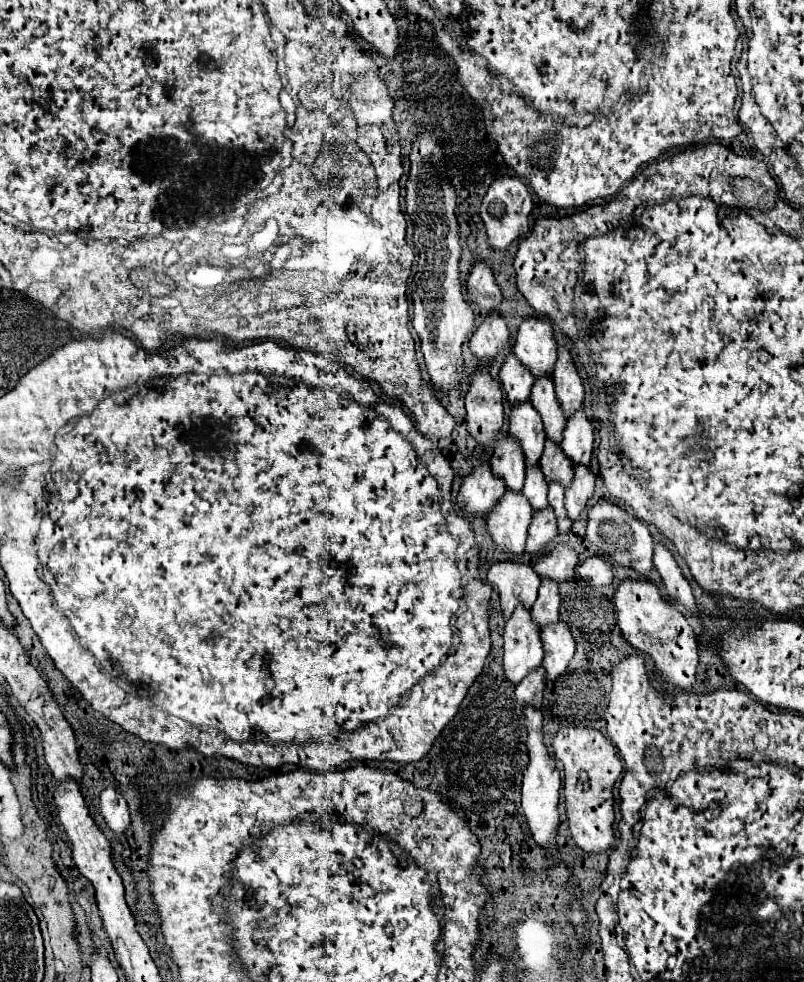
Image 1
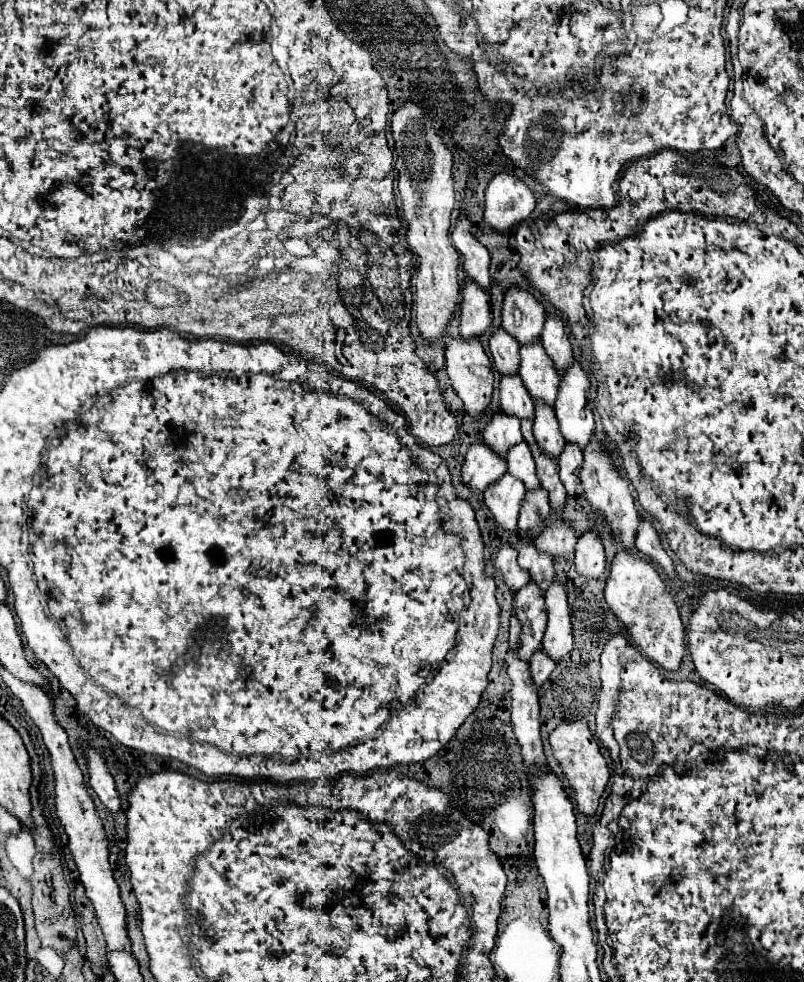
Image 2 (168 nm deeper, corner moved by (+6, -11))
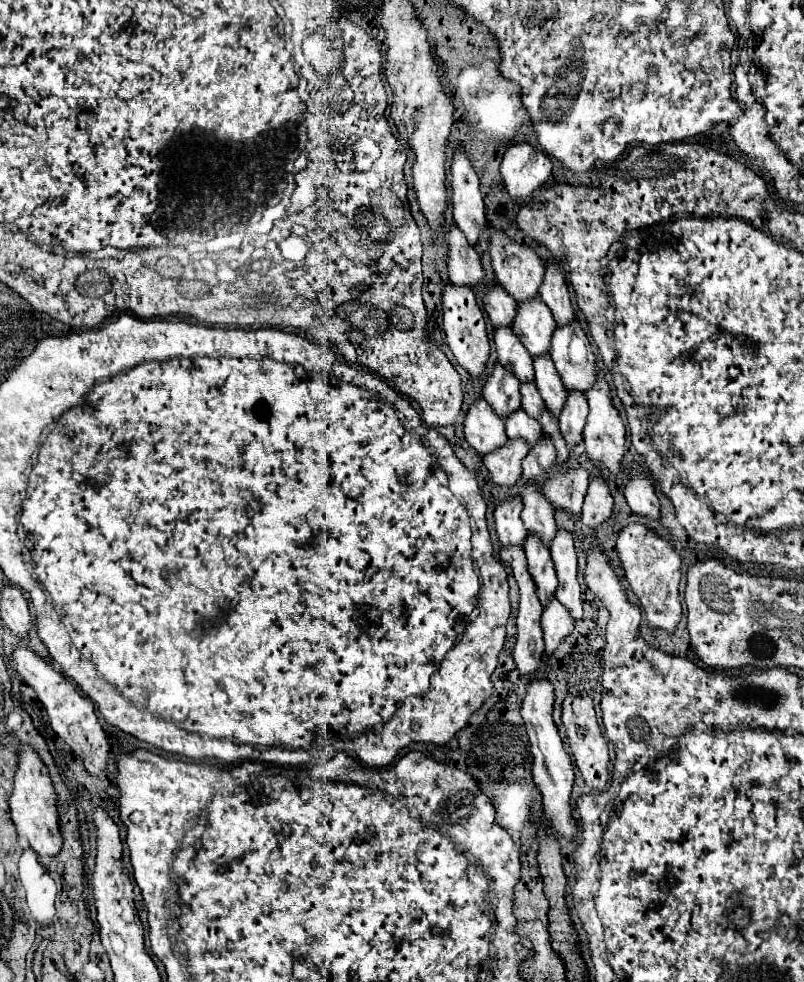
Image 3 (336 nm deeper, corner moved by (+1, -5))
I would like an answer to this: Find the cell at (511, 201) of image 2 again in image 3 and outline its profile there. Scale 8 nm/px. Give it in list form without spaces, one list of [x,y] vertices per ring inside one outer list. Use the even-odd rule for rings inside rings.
[[[527,143],[509,147],[501,163],[505,191],[513,199],[529,199],[551,177],[551,167],[549,157]]]

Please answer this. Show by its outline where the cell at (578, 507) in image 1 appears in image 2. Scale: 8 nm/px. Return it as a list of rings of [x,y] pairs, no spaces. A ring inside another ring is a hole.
[[[564,445],[560,457],[560,481],[564,483],[568,495],[576,495],[576,487],[578,487],[578,475],[580,475],[580,467],[582,467],[582,449],[578,449],[578,445]]]

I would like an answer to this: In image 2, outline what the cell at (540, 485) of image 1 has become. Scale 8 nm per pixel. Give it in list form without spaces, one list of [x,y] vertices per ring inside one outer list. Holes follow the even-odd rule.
[[[520,441],[518,445],[514,445],[514,449],[510,449],[510,453],[506,453],[506,463],[508,463],[508,471],[514,477],[522,479],[526,489],[536,489],[540,485],[534,471],[536,465],[534,465],[534,459],[526,441]]]

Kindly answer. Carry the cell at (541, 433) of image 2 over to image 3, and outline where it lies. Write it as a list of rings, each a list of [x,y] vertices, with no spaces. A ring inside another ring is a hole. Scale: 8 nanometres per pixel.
[[[535,359],[535,385],[543,397],[547,411],[559,419],[563,405],[567,401],[567,391],[561,383],[561,377],[551,359]]]

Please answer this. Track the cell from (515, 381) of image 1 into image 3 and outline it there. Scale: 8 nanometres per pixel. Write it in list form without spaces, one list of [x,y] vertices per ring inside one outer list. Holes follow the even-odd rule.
[[[499,287],[491,289],[485,297],[485,309],[487,309],[487,315],[493,323],[495,329],[499,327],[513,327],[513,321],[515,321],[515,301]]]

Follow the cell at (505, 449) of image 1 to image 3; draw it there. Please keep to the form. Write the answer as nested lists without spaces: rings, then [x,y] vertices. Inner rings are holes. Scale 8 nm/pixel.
[[[495,365],[495,371],[487,377],[483,397],[501,419],[509,419],[521,409],[519,381],[509,371],[503,371],[503,367],[499,365]]]

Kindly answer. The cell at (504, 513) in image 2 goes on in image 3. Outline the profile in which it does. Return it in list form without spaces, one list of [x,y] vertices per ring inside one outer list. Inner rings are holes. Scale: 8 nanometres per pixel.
[[[507,441],[503,451],[495,451],[495,455],[485,455],[483,463],[491,473],[491,481],[499,487],[513,487],[521,477],[521,461],[527,455],[527,447],[523,443]]]

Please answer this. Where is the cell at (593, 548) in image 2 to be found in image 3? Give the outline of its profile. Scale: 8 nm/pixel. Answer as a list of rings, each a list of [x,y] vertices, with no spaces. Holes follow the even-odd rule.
[[[601,475],[591,477],[589,491],[587,491],[587,497],[583,503],[581,523],[589,529],[595,529],[609,519],[611,511],[613,511],[613,497],[609,493],[607,481]]]

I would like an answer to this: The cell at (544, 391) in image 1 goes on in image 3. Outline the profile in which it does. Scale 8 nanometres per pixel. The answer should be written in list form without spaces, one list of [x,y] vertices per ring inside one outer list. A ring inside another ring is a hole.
[[[541,299],[527,303],[527,307],[517,307],[513,331],[533,359],[551,351],[551,337],[555,327],[557,323],[551,311],[543,307]]]

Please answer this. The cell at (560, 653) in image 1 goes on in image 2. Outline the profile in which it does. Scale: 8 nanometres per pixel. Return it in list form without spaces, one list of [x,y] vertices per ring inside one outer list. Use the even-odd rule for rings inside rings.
[[[554,579],[550,583],[550,589],[546,591],[546,605],[548,605],[548,629],[542,639],[544,651],[558,661],[562,655],[572,651],[572,621],[570,621],[570,609],[566,601],[566,585]]]

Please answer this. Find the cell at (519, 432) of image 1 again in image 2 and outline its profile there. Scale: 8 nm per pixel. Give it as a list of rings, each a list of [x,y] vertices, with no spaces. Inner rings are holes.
[[[518,375],[500,377],[498,391],[504,413],[514,415],[518,419],[534,419],[534,401],[530,393],[526,393],[526,387],[522,385],[522,379]]]

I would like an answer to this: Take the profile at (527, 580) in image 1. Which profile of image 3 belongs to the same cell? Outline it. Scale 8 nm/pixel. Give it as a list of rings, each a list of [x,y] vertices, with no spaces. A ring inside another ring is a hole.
[[[507,499],[497,505],[495,509],[495,523],[497,523],[497,535],[503,547],[511,545],[525,545],[527,529],[521,523],[521,499]]]

